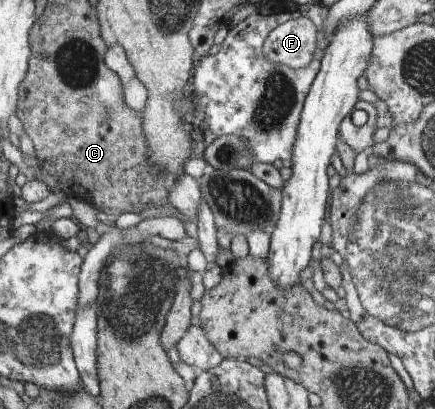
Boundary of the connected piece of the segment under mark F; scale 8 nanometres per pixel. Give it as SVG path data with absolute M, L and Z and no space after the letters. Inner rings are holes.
M310 18L280 23L264 45L265 57L295 69L306 68L317 57L317 27Z

